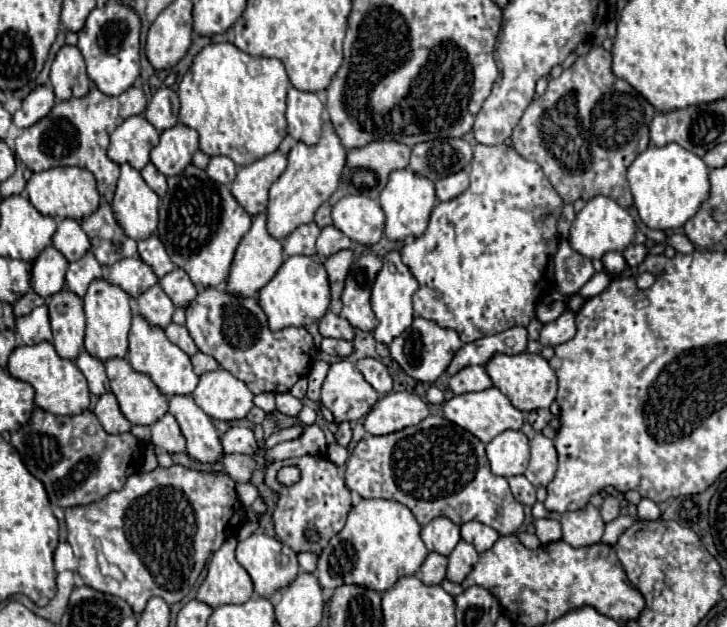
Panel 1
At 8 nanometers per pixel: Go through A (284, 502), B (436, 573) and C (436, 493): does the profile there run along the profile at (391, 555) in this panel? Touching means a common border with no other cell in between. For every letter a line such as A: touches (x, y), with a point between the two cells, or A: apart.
A: touches (338, 532)
B: touches (421, 563)
C: touches (397, 502)

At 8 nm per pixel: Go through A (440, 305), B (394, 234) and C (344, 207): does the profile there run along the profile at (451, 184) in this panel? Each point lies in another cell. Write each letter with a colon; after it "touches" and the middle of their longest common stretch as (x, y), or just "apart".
A: touches (461, 193)
B: touches (434, 192)
C: apart

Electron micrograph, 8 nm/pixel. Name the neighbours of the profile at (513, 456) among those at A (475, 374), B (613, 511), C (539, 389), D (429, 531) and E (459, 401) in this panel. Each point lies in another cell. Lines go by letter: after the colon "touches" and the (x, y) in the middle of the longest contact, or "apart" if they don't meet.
A: apart
B: apart
C: apart
D: apart
E: touches (502, 432)

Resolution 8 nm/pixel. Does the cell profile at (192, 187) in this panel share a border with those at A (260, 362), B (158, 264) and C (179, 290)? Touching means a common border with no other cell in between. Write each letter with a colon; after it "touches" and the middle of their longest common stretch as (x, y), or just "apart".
A: touches (211, 286)
B: touches (165, 249)
C: touches (188, 276)

